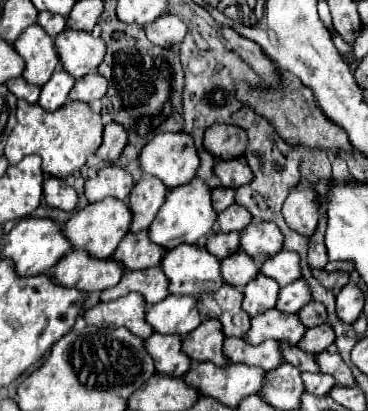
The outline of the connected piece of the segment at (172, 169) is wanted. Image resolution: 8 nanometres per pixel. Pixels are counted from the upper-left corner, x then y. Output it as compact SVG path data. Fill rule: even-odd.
M164 132L154 136L138 156L140 168L160 178L170 190L190 182L200 166L196 144L188 132Z

